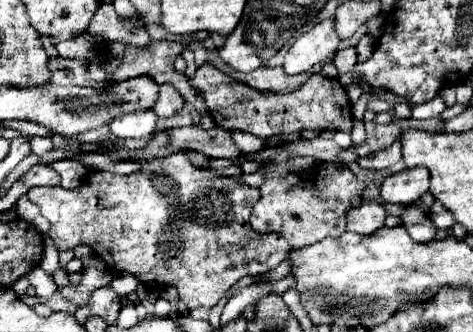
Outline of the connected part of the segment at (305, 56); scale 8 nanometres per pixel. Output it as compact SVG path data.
M324 20L324 22L316 24L312 30L308 30L304 36L300 36L290 46L282 68L286 74L310 72L326 56L336 52L338 44L340 44L340 40L336 38L336 30L332 26L332 20Z

